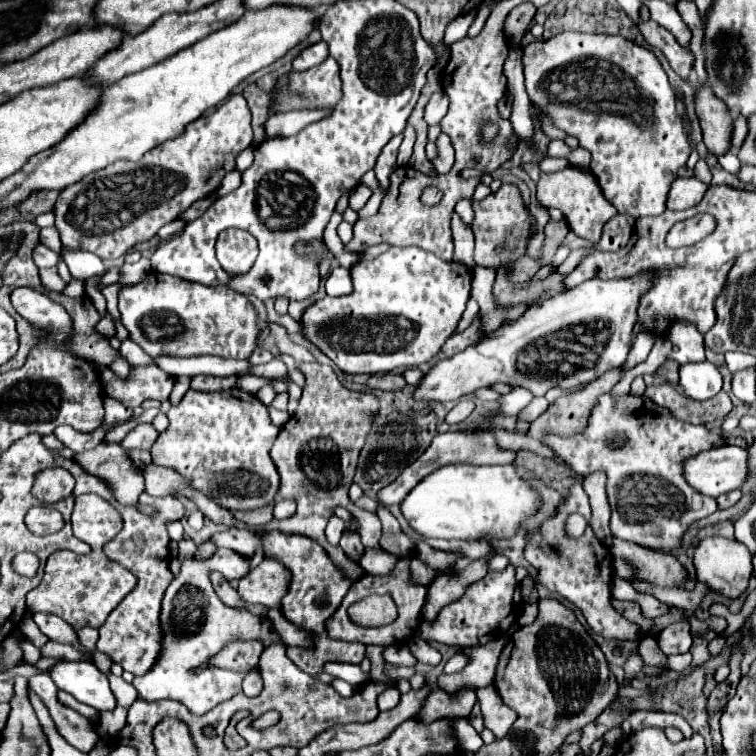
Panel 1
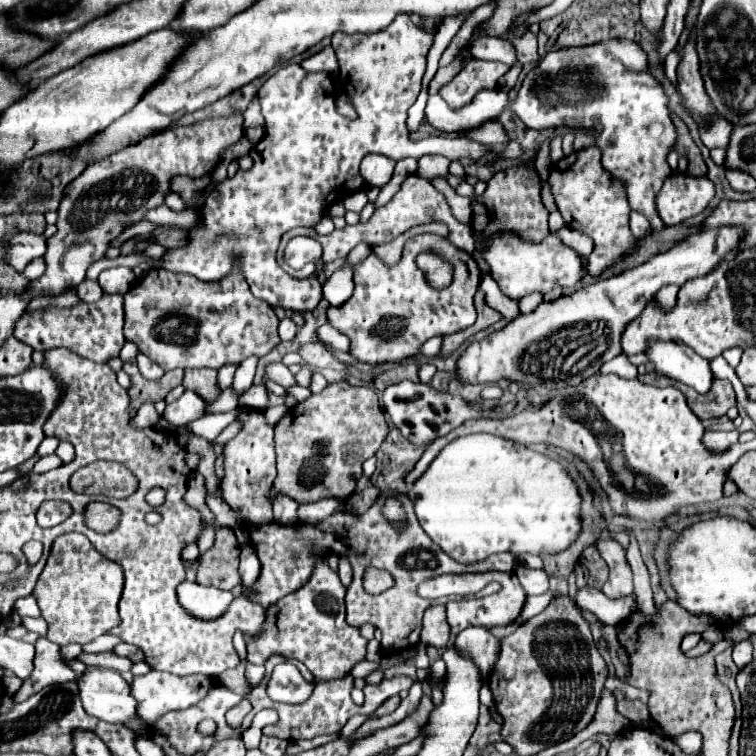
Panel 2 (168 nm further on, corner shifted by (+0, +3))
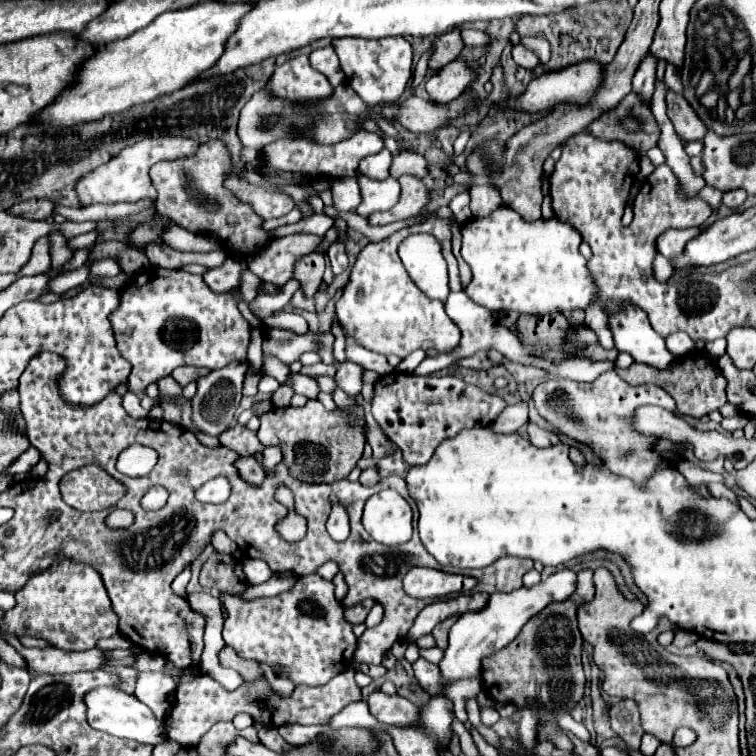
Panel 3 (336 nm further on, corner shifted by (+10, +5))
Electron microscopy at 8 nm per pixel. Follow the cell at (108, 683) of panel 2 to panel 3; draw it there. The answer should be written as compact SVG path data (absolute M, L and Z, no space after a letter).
M100 686L92 692L86 694L86 706L88 706L88 722L92 728L102 730L110 736L118 736L118 738L126 738L126 740L136 740L140 744L160 744L164 742L166 736L166 724L162 720L158 720L152 710L142 704L136 696L130 696L126 692L122 692L120 688L112 688L112 686Z

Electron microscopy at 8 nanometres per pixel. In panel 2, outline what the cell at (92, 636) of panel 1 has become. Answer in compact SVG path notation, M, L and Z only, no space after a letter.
M108 634L108 636L102 636L102 638L96 638L96 640L88 642L82 648L84 648L84 652L110 652L116 642L120 642L120 640L116 640L114 636Z

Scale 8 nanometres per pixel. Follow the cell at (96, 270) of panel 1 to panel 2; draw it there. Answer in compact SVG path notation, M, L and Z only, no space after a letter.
M110 268L102 270L100 274L100 286L108 294L124 294L132 284L136 282L136 276L130 268Z

